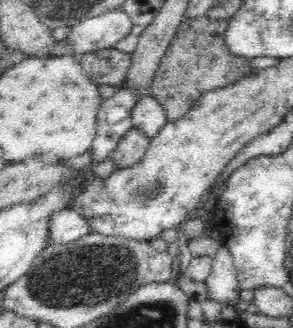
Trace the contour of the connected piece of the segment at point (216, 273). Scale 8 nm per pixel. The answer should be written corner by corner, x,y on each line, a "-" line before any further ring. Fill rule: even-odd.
223,244
212,256
212,268
210,276
206,279
206,288
209,298
216,300
221,306
235,305
240,300
239,281
233,264
233,255
229,247

